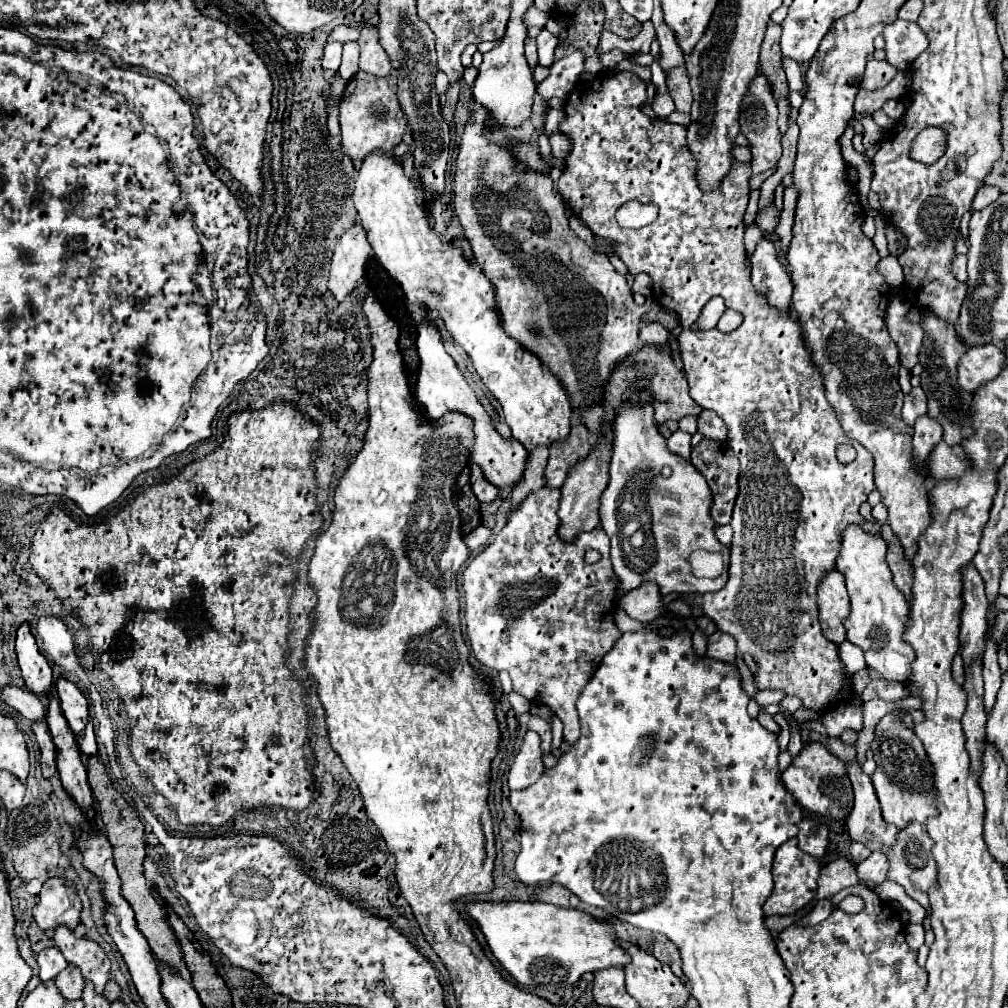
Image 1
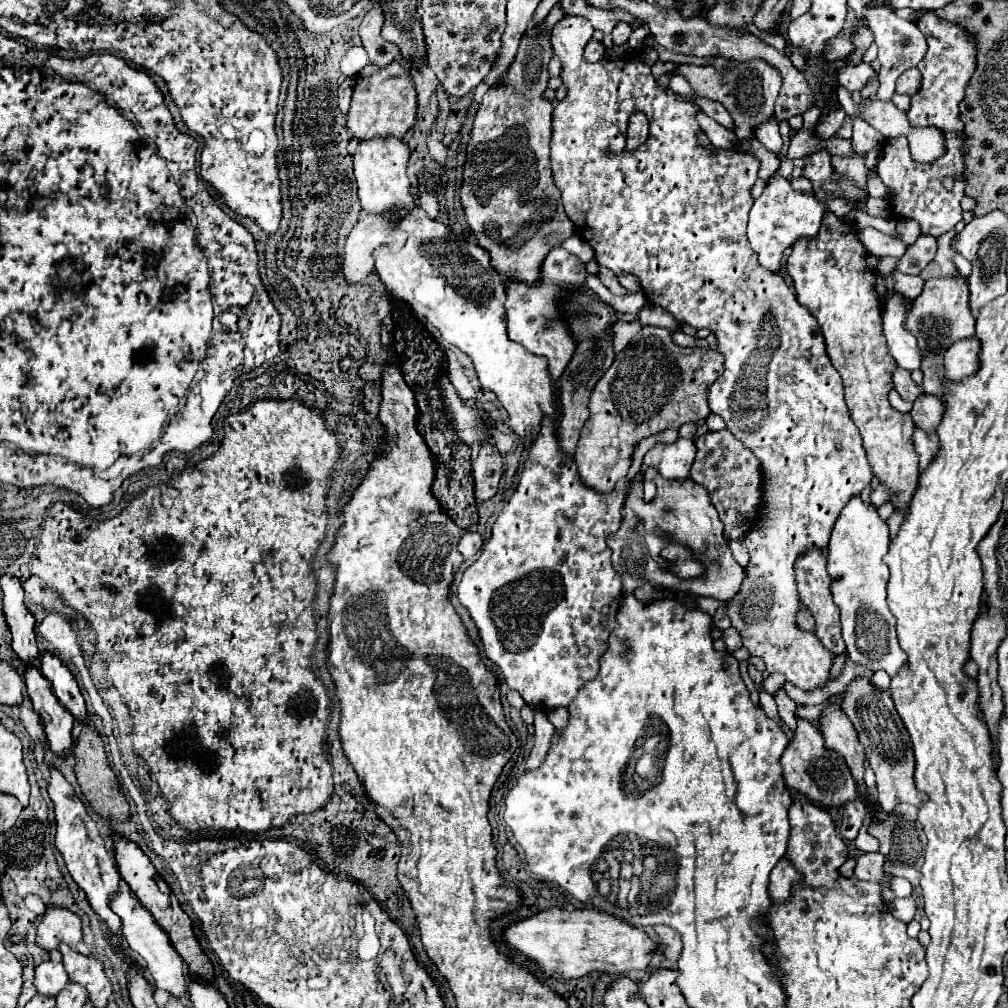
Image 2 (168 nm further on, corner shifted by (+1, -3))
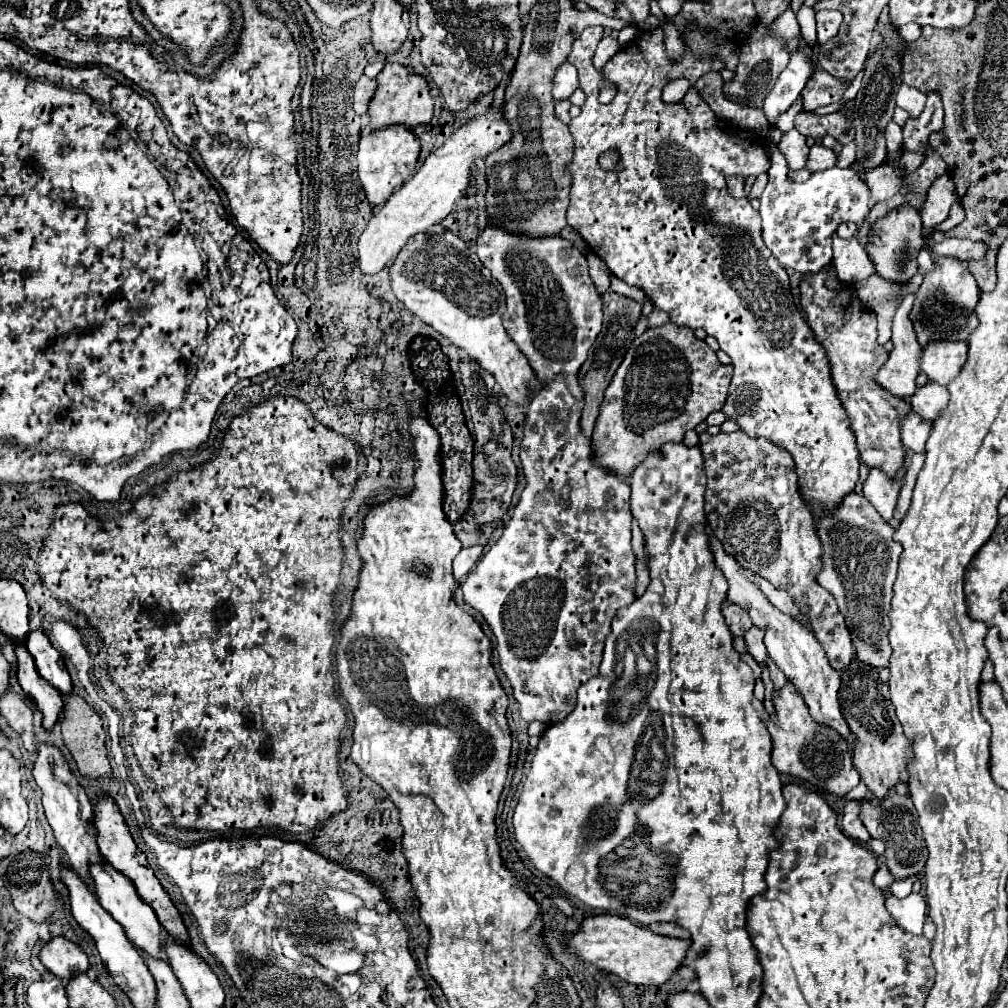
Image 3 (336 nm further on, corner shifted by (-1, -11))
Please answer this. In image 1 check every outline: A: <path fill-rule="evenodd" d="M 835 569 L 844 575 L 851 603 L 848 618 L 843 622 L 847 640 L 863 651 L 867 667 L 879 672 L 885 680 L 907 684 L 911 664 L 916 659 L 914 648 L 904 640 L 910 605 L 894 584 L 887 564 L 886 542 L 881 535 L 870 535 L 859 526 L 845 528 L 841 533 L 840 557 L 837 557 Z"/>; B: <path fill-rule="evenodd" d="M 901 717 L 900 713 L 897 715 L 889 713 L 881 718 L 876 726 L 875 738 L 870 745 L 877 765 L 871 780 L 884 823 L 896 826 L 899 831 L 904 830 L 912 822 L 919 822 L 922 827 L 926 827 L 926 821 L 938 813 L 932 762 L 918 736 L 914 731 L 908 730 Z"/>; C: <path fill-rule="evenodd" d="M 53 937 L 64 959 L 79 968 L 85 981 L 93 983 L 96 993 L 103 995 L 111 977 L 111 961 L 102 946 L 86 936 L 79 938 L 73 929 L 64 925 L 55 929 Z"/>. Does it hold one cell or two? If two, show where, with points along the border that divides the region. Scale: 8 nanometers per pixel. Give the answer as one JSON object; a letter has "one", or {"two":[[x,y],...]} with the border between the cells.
{"A":"one","B":"one","C":"one"}

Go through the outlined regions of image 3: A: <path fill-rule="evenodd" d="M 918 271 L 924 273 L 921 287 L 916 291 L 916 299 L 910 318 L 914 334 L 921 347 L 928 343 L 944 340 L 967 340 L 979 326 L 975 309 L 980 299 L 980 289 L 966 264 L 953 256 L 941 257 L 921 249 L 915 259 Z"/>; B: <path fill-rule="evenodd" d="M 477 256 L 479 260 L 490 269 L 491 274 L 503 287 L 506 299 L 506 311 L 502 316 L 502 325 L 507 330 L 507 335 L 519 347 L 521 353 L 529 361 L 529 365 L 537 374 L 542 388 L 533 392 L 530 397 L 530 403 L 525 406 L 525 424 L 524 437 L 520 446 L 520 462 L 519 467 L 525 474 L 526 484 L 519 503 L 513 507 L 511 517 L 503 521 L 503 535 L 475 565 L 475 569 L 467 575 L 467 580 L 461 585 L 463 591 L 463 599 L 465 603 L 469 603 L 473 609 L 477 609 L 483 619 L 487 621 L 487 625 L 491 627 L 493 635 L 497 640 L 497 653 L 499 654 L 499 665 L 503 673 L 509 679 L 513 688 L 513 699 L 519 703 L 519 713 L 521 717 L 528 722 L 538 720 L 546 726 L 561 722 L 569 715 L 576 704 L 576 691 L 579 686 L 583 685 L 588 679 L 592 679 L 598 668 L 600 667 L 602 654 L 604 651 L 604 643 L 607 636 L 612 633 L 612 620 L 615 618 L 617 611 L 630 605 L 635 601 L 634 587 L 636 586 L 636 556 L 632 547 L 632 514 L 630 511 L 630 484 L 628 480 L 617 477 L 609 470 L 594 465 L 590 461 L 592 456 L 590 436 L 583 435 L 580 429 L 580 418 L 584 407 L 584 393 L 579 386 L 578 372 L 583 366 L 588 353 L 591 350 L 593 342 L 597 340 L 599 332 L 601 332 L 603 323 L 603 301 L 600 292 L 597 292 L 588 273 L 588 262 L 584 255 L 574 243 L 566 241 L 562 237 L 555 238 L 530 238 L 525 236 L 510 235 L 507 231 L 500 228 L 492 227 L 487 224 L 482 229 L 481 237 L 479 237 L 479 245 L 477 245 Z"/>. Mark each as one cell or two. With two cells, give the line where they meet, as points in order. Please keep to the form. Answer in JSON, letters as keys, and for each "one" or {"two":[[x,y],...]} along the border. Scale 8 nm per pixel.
{"A":{"two":[[932,254],[931,258],[935,262],[935,268],[924,274]]},"B":"one"}

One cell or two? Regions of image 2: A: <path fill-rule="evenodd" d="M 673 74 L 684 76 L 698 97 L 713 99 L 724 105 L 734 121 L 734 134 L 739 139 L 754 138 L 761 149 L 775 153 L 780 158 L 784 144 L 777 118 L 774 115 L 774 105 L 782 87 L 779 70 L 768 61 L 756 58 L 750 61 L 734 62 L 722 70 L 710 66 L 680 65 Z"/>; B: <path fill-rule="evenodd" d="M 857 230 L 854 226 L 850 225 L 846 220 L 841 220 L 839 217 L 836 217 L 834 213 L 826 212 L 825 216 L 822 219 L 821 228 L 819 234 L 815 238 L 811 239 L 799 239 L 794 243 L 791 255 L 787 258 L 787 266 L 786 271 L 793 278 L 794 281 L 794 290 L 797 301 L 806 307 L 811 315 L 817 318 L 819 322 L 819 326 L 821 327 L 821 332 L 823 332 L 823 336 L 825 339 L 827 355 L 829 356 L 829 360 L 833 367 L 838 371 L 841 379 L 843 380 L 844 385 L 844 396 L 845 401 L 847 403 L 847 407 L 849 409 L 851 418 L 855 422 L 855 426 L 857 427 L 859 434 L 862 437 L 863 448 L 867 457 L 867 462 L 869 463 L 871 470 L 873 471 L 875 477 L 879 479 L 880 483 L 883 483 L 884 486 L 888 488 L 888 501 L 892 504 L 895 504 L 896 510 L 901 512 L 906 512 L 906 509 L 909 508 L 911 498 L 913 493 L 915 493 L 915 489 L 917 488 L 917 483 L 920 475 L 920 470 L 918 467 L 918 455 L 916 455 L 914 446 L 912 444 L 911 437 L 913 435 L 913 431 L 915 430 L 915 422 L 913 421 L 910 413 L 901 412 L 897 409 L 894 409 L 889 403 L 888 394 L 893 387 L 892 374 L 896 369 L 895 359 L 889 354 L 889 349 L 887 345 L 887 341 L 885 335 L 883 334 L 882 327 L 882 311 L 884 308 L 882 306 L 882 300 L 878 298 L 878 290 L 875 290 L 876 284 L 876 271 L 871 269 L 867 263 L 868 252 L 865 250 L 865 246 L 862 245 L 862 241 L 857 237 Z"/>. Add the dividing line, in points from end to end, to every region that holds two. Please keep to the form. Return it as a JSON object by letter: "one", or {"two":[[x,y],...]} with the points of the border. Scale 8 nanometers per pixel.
{"A":{"two":[[773,113],[754,131],[754,137]]},"B":"one"}

